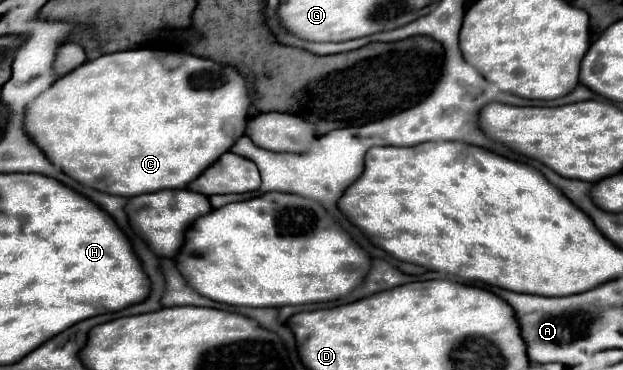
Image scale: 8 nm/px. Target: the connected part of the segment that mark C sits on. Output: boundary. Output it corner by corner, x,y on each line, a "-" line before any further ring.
124,50
84,62
74,72
58,78
46,92
30,102
24,132
66,176
94,190
114,196
140,196
142,192
186,188
206,166
218,160
244,136
250,88
236,68
184,52

